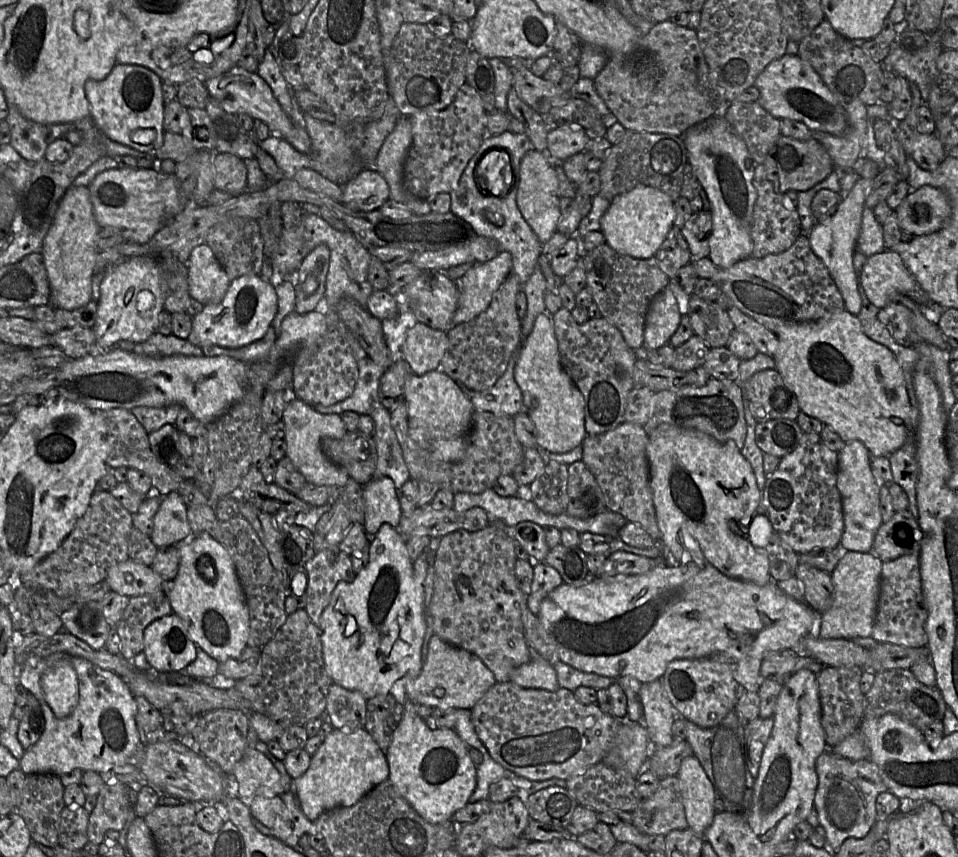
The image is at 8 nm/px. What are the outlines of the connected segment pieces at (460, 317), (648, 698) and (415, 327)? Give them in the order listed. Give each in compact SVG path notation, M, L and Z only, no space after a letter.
M500 251L494 259L475 264L463 277L454 280L459 290L459 302L452 325L468 322L485 311L493 294L511 272L511 254Z
M660 680L642 683L639 689L644 726L652 745L668 746L673 742L674 710Z
M417 320L408 328L405 340L401 346L401 357L409 365L410 371L416 375L423 375L429 371L440 369L440 362L447 350L448 338L445 331L433 329Z

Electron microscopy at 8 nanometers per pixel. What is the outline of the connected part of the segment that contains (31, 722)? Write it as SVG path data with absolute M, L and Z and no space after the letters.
M29 692L24 716L20 721L17 737L22 747L27 750L34 745L45 730L45 717L38 699Z

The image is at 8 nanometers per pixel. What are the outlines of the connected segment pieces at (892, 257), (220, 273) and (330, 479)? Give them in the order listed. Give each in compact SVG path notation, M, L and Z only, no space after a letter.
M885 249L868 257L859 274L859 282L868 300L879 309L889 304L893 297L908 296L920 306L929 303L900 255L892 250Z
M207 244L195 247L186 264L189 295L204 305L219 304L230 280Z
M299 399L290 400L284 411L286 456L303 474L306 481L318 486L341 489L350 478L348 473L331 462L323 453L321 444L327 437L340 439L348 432L341 416L336 413L323 414Z

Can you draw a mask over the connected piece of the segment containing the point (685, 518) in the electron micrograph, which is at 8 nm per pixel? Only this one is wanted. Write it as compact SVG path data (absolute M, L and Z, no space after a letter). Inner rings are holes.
M660 425L649 434L646 452L661 541L680 564L691 562L701 568L712 565L730 578L759 586L773 582L765 548L754 546L747 538L752 519L756 515L764 514L764 506L761 504L762 494L757 486L752 466L735 442L732 440L721 442L693 429ZM730 520L737 521L746 536L732 532L729 527Z

